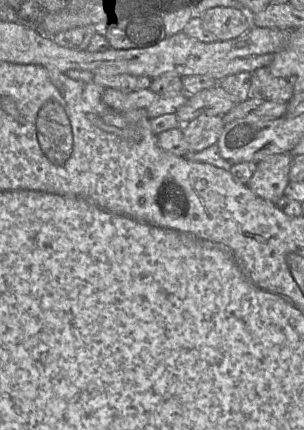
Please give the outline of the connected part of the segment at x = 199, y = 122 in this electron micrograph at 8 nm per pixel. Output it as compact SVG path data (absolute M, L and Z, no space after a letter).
M202 114L179 127L182 128L188 152L198 152L218 142L225 123L221 115Z

